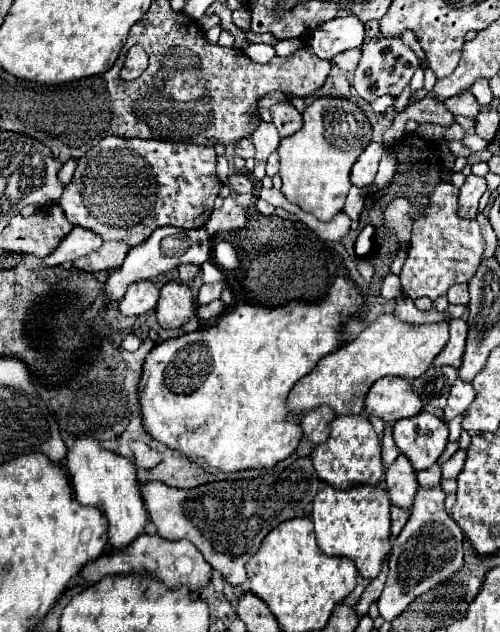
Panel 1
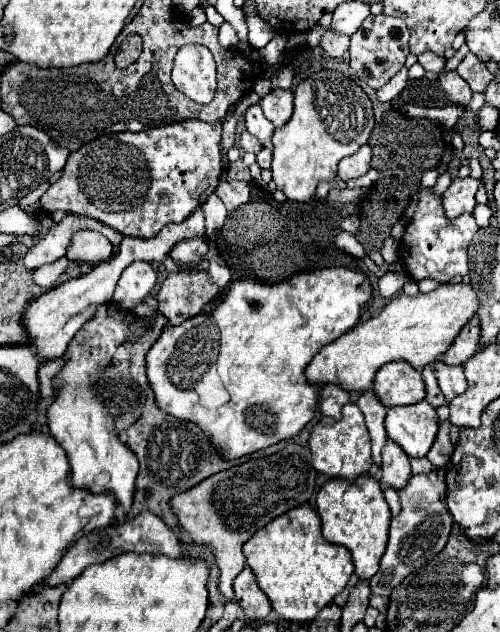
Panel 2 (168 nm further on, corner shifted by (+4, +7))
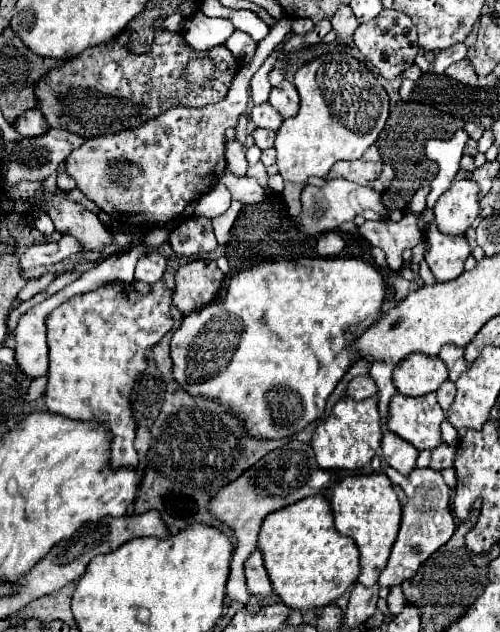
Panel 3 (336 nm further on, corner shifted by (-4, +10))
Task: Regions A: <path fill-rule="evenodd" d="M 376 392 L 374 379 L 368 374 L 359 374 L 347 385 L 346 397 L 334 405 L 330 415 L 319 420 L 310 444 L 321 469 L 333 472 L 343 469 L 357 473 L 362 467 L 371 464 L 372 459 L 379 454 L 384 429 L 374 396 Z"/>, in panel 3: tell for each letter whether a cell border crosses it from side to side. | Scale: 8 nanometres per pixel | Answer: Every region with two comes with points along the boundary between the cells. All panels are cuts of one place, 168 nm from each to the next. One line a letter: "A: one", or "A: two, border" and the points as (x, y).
A: two, border (373, 396), (371, 395), (360, 400), (345, 397)

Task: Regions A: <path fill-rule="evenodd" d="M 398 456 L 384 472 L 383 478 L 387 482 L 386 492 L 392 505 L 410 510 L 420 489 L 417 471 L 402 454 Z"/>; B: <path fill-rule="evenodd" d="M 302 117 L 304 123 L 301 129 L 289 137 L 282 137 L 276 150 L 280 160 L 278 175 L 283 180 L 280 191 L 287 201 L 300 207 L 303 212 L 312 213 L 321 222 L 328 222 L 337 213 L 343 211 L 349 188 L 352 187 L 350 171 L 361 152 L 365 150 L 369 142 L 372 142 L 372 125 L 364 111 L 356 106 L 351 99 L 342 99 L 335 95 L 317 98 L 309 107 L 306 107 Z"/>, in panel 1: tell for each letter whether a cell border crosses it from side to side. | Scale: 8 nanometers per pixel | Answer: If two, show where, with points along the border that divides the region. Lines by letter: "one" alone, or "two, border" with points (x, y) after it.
A: one
B: one

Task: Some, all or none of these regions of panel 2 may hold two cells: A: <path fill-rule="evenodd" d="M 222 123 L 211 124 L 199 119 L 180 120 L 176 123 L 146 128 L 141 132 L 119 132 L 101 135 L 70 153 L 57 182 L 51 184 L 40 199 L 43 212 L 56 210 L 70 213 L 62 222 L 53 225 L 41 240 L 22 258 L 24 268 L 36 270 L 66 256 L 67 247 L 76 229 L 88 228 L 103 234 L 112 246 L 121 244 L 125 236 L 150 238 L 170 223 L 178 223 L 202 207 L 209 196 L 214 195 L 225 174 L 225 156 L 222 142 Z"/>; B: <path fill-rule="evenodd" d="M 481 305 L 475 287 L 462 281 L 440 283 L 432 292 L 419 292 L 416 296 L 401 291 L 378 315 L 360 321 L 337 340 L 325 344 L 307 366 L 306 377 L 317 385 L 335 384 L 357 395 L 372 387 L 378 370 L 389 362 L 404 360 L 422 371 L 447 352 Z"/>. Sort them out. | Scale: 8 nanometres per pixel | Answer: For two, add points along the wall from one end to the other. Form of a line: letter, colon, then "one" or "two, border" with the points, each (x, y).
A: two, border (70, 215), (77, 214), (92, 217), (112, 227), (123, 237)
B: one

